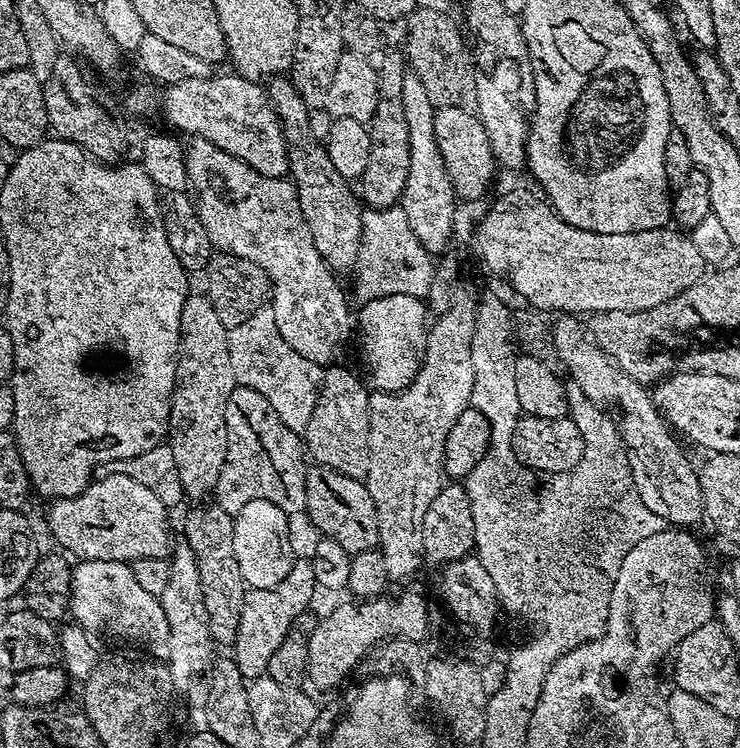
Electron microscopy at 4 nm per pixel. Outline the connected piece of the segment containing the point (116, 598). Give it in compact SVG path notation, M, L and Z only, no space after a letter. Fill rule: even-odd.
M81 559L72 568L70 595L66 604L75 623L92 634L105 632L132 644L141 644L145 653L156 658L167 657L170 626L159 599L151 596L135 580L133 565L122 560ZM78 564L78 566L77 566Z

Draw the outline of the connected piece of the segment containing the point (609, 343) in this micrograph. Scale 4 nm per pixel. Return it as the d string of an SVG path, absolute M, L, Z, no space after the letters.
M673 298L653 309L640 312L593 313L587 319L587 330L602 350L617 360L628 376L632 376L644 386L652 386L669 377L668 328L696 328L696 312L686 304L686 300Z

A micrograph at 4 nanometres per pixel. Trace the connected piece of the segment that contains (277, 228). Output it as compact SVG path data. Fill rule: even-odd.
M200 136L191 137L183 145L183 153L187 187L196 199L194 213L204 227L211 247L262 266L268 276L270 307L278 334L282 334L289 346L310 362L321 366L339 365L348 348L348 339L351 336L353 339L354 324L348 321L348 300L336 281L339 279L318 254L314 238L310 238L310 226L306 226L302 206L296 197L296 185L288 178L263 176L261 172L255 172L246 162L226 154L226 150Z

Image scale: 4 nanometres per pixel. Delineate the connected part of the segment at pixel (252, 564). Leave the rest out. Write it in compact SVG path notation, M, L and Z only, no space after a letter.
M250 501L242 506L232 521L234 526L234 558L238 558L238 570L242 570L242 578L249 589L273 588L278 582L285 580L292 569L294 553L292 544L288 541L289 513L283 511L278 505L270 501Z

